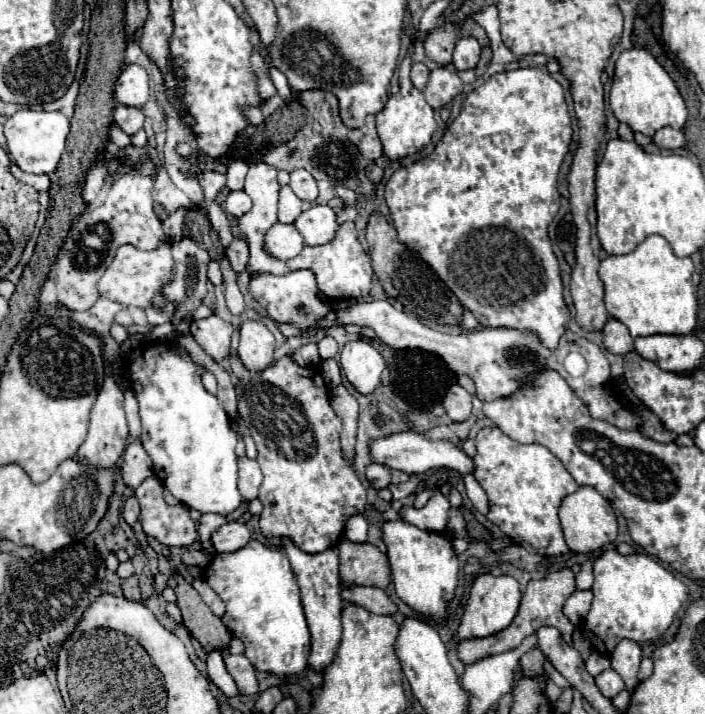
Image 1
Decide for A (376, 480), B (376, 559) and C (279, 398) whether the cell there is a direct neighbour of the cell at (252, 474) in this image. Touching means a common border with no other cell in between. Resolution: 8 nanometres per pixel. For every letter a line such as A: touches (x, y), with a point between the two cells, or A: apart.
A: apart
B: apart
C: touches (261, 474)

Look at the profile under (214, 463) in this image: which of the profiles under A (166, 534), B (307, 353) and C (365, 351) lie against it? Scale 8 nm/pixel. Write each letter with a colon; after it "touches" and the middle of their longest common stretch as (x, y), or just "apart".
A: touches (160, 480)
B: apart
C: apart

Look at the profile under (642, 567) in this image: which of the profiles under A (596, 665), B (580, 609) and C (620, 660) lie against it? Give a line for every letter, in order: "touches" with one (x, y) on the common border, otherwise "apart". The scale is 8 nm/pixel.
A: touches (600, 652)
B: touches (589, 609)
C: touches (623, 639)

